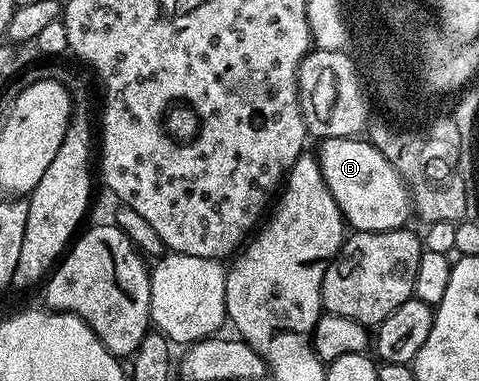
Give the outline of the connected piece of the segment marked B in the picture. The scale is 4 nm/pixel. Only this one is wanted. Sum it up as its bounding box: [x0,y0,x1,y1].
[320,137,412,233]

